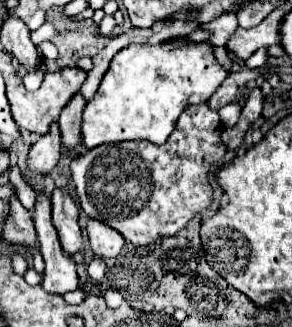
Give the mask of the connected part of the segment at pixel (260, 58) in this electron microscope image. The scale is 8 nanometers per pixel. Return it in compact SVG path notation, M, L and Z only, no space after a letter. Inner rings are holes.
M259 48L245 64L249 66L249 68L259 68L259 66L263 66L265 62L269 60L269 52L267 52L267 48Z

